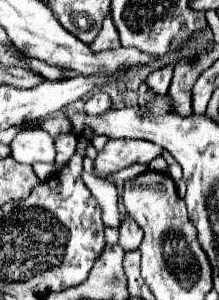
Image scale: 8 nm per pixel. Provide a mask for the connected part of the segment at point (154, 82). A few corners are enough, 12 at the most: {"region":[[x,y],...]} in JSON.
{"region":[[173,65],[155,69],[147,85],[155,93],[165,93],[171,83]]}

